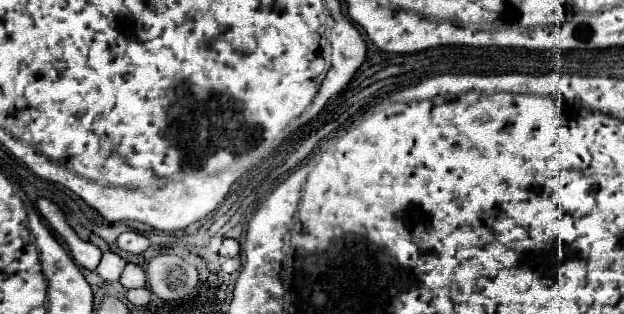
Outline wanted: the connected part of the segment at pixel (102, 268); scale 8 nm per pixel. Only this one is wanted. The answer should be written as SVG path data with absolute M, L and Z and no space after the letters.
M105 253L99 267L97 267L97 273L105 279L105 281L119 281L123 269L125 269L127 261L121 259L119 255L115 253Z

